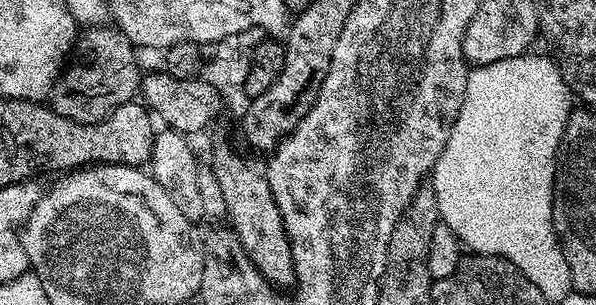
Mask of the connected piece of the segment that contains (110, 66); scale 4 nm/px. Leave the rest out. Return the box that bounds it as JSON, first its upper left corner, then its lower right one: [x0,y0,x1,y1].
[48,27,144,122]

